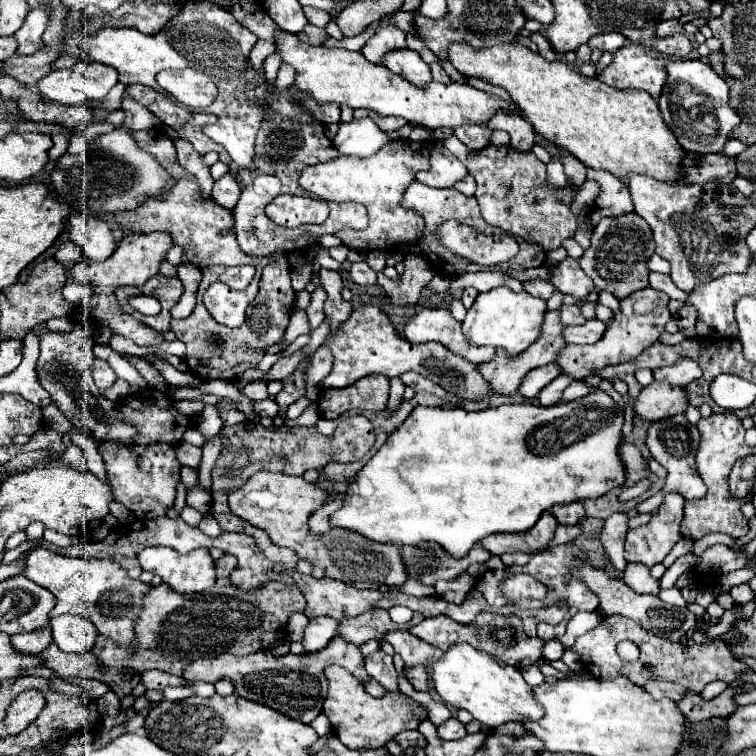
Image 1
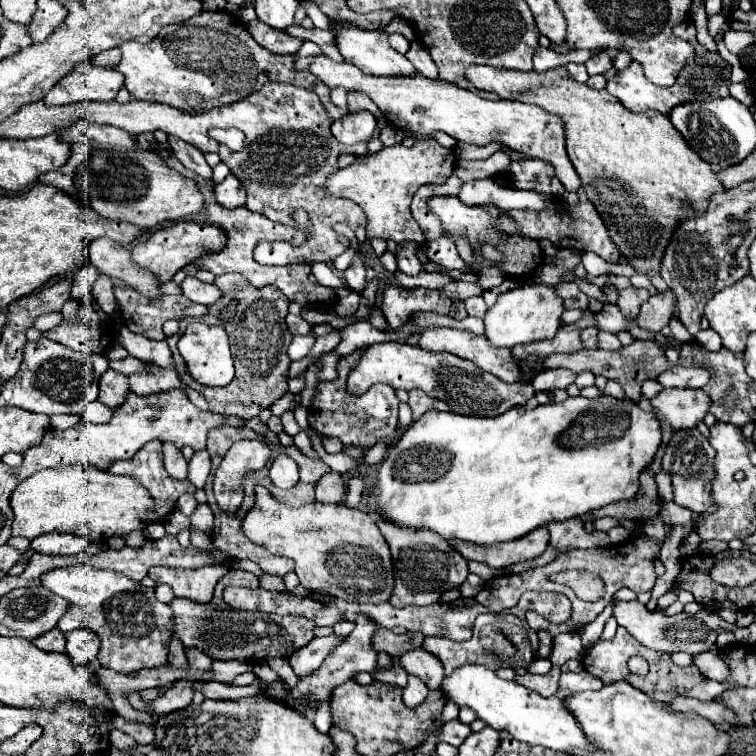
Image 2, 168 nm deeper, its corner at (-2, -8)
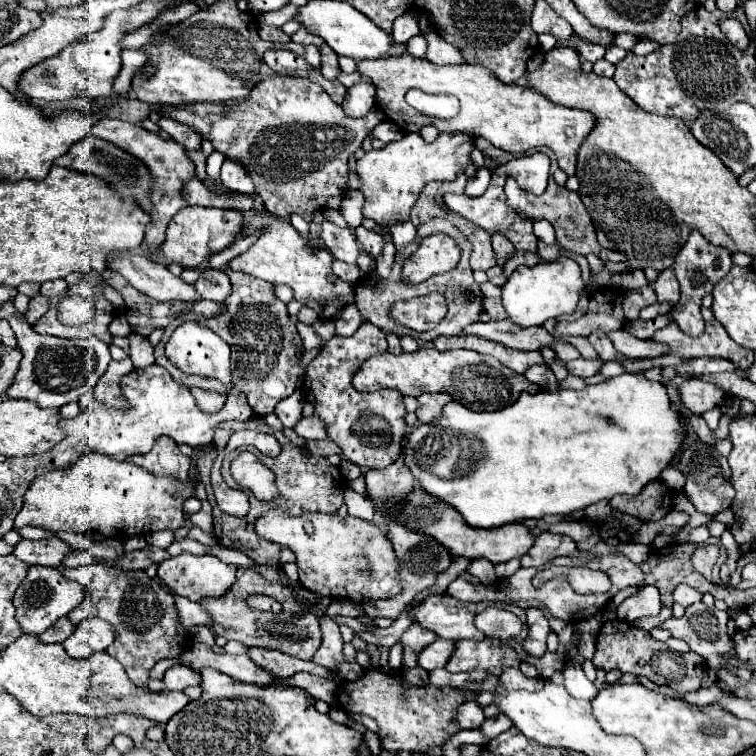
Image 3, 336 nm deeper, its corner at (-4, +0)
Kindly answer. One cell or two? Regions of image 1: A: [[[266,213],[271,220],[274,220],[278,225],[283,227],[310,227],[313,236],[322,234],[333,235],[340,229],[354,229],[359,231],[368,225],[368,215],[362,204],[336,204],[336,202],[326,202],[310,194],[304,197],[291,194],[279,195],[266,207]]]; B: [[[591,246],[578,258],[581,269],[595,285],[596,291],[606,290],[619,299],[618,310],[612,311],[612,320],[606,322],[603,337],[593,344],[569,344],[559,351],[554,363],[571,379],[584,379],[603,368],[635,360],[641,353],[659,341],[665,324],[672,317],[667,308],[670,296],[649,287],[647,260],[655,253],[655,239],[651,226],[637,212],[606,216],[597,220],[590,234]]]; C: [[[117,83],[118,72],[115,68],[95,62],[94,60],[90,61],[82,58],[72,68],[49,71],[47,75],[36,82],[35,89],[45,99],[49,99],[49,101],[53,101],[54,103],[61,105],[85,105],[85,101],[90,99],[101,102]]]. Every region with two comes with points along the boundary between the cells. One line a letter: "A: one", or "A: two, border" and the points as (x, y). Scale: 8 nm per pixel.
A: two, border (327, 202), (328, 216), (321, 223), (313, 224), (310, 227)
B: two, border (648, 287), (633, 291), (619, 299)
C: one

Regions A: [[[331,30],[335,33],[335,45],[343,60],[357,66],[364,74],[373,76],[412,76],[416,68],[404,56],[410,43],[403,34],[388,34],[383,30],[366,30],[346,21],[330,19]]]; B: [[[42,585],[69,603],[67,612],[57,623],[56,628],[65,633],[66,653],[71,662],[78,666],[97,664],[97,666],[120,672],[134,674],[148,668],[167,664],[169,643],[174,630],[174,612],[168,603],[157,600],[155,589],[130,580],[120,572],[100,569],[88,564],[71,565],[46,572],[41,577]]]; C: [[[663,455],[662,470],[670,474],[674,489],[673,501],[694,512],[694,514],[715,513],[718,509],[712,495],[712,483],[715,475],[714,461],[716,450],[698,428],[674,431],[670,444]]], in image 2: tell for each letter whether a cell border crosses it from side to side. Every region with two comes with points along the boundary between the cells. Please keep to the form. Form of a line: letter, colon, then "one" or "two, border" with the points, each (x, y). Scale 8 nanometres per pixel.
A: two, border (390, 34), (388, 42), (403, 55)
B: two, border (65, 633), (80, 627), (94, 631), (100, 641), (97, 663)
C: one

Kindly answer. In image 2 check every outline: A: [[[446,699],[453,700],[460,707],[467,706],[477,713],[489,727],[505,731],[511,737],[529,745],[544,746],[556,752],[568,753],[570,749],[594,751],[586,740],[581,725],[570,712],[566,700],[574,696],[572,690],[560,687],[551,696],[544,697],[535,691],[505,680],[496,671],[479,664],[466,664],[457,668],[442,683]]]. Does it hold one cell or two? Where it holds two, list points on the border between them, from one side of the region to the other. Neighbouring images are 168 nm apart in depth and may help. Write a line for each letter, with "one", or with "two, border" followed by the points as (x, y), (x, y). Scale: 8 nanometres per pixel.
A: one

